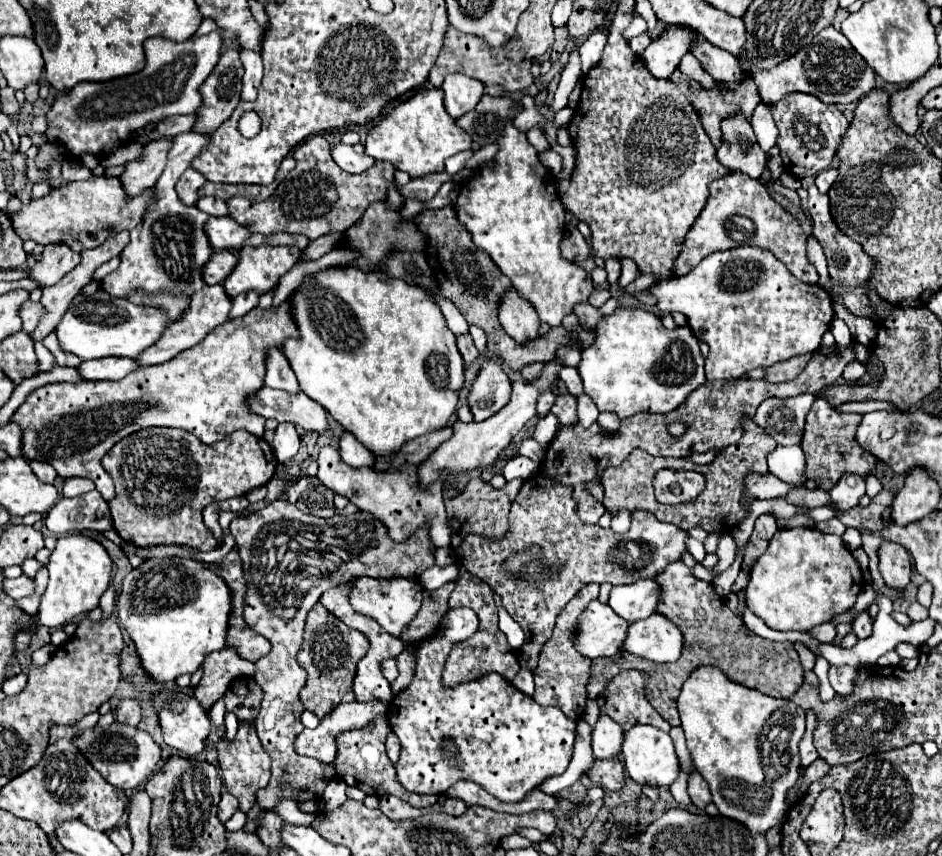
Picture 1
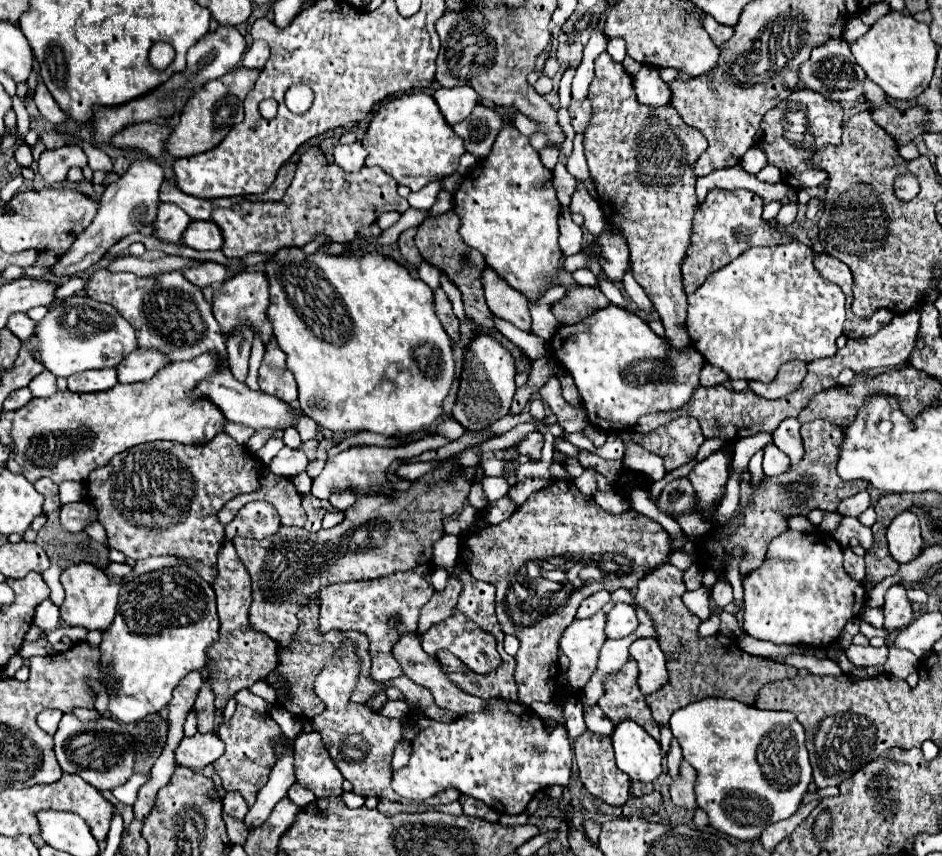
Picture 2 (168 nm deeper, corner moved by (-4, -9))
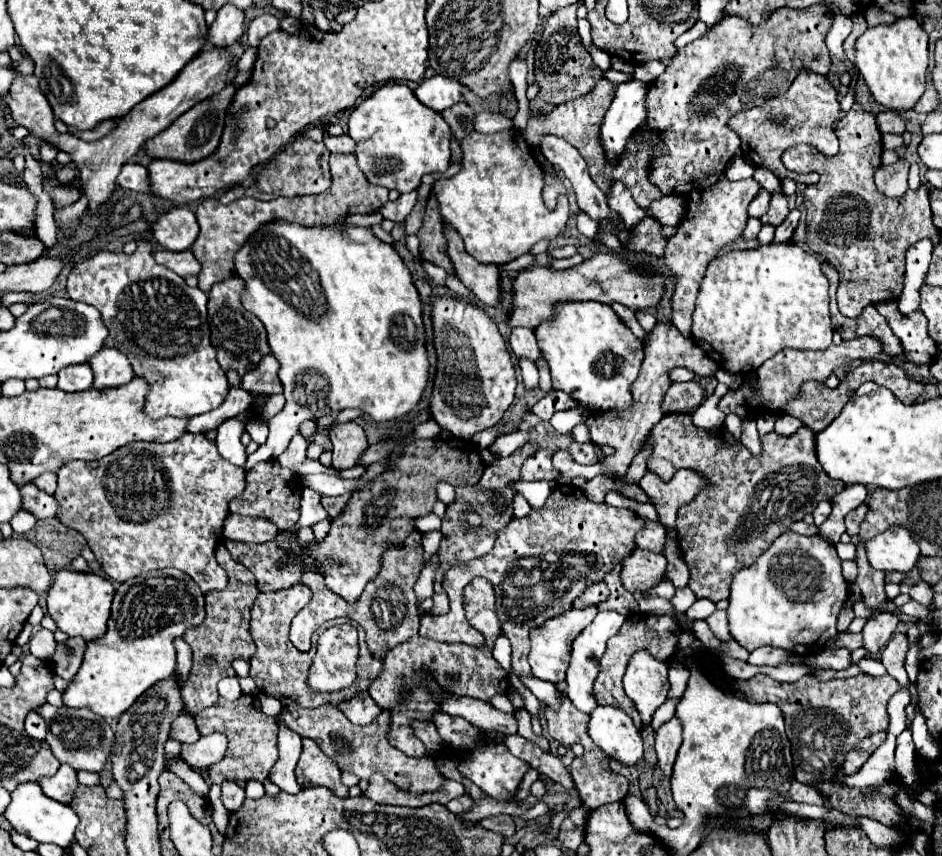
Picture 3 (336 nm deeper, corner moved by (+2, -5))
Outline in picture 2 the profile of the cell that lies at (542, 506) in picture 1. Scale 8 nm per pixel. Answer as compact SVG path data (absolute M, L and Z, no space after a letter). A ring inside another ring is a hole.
M558 480L534 492L508 520L468 536L466 546L470 550L470 574L476 580L494 582L496 586L496 616L502 632L520 640L514 678L518 684L518 702L524 706L536 700L550 700L556 688L558 640L562 632L574 620L580 602L604 590L606 580L618 576L600 570L600 562L622 558L624 588L630 590L650 570L666 564L672 554L672 540L656 520L636 510L626 510L618 516L608 514L592 496L582 494L574 484ZM548 570L562 572L562 584L546 582L544 578L552 578Z

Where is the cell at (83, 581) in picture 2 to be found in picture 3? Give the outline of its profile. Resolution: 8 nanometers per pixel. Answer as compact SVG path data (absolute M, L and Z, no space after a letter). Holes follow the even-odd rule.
M58 570L46 594L46 608L50 618L56 622L58 630L62 630L66 636L82 636L86 642L92 642L106 634L106 622L110 618L110 604L114 592L114 584L104 576Z

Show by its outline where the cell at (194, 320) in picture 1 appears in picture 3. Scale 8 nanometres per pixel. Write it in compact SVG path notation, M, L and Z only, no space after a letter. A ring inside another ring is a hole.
M102 348L98 354L88 358L88 364L94 372L92 388L96 390L118 388L134 378L128 358L116 348Z

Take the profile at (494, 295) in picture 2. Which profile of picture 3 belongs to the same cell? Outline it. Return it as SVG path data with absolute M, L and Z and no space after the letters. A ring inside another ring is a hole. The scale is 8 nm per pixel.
M444 224L444 236L448 240L448 256L454 264L458 280L476 294L480 302L486 306L498 304L500 298L500 270L494 264L482 264L474 260L462 244L460 234L450 226Z

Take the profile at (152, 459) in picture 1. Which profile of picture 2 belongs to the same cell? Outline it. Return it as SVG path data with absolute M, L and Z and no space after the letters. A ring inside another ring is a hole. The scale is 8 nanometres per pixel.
M224 432L210 440L206 446L186 446L166 440L148 442L132 446L126 450L126 454L116 454L110 464L94 470L88 480L88 500L98 506L98 522L108 532L110 548L124 552L132 560L160 554L190 558L200 562L192 564L192 568L212 584L216 578L216 558L224 544L224 526L218 524L216 514L234 496L258 490L262 474L262 462L250 454L246 446L240 446L232 436Z

